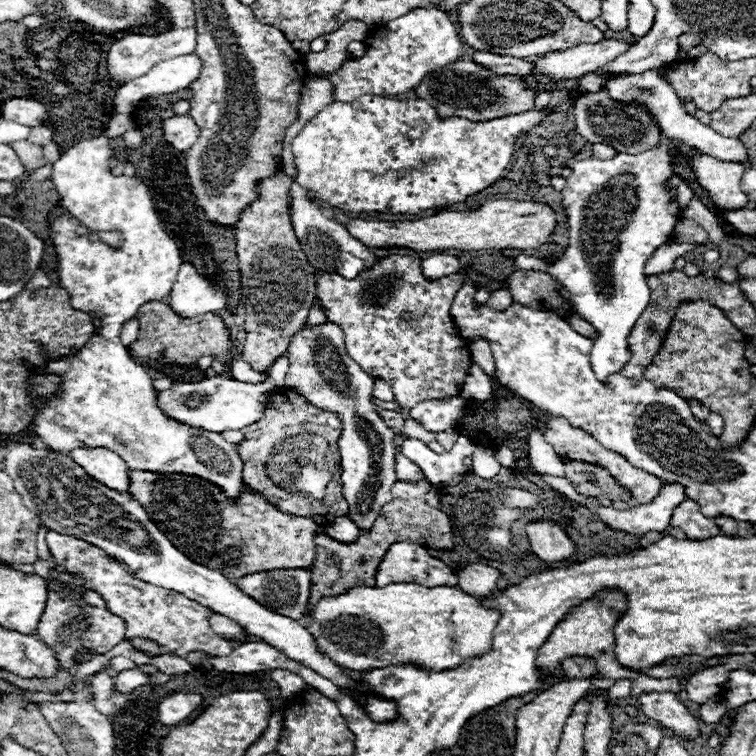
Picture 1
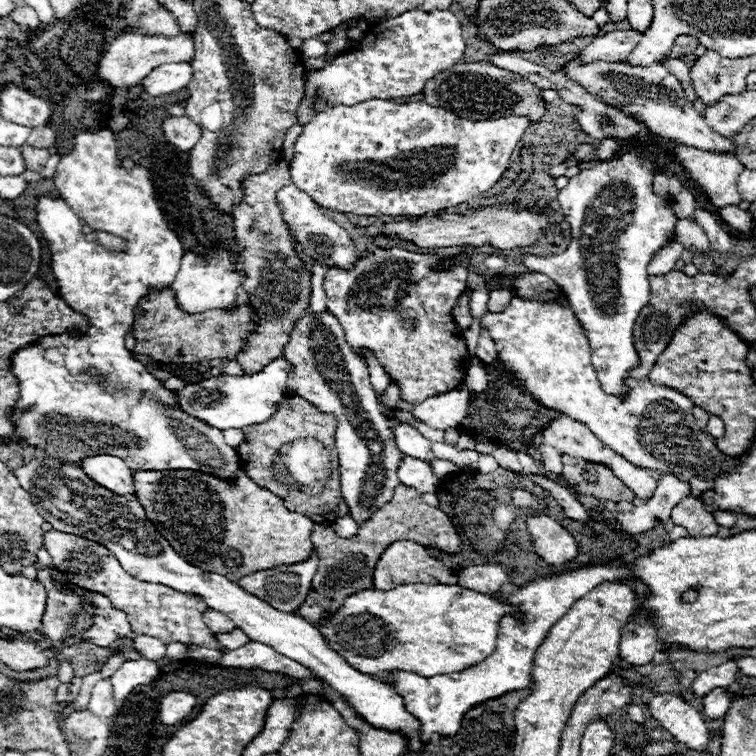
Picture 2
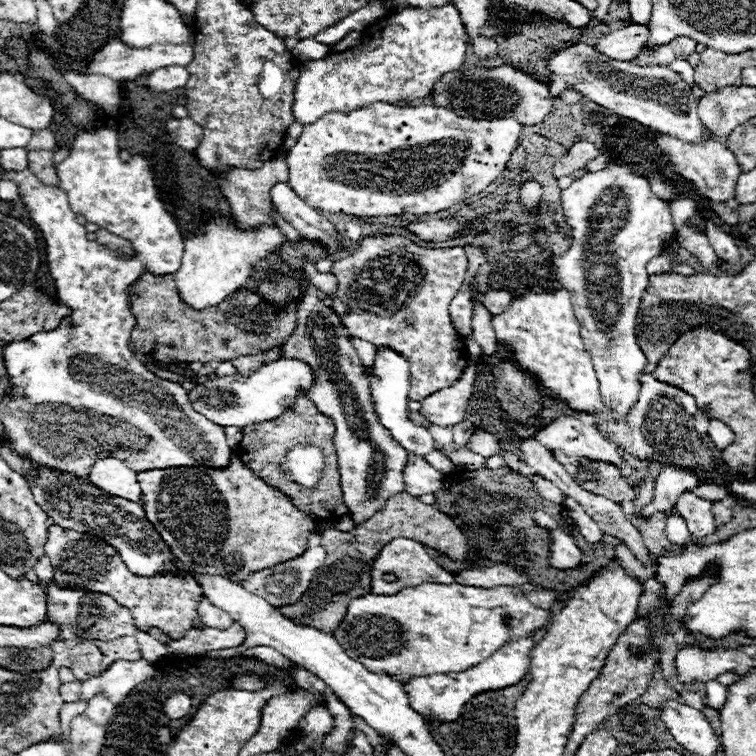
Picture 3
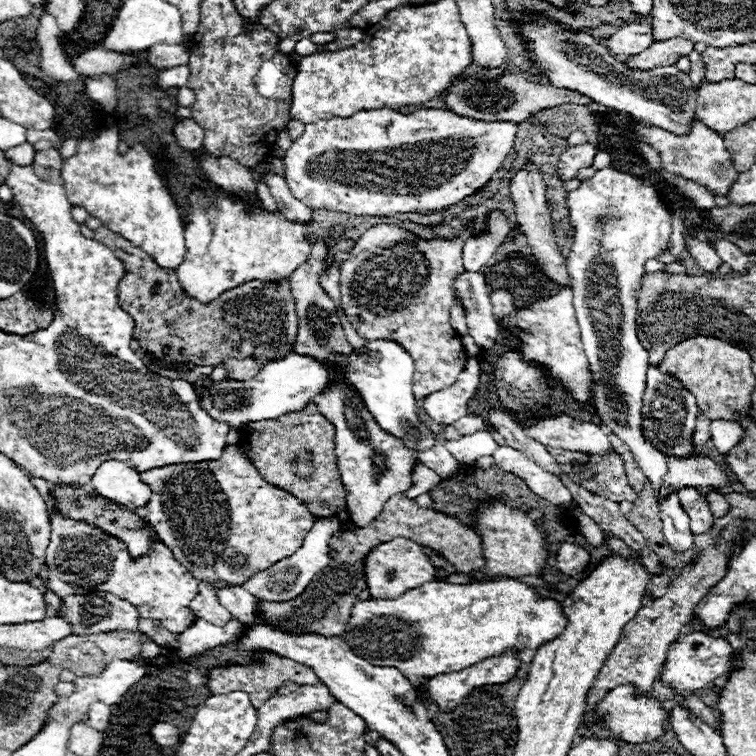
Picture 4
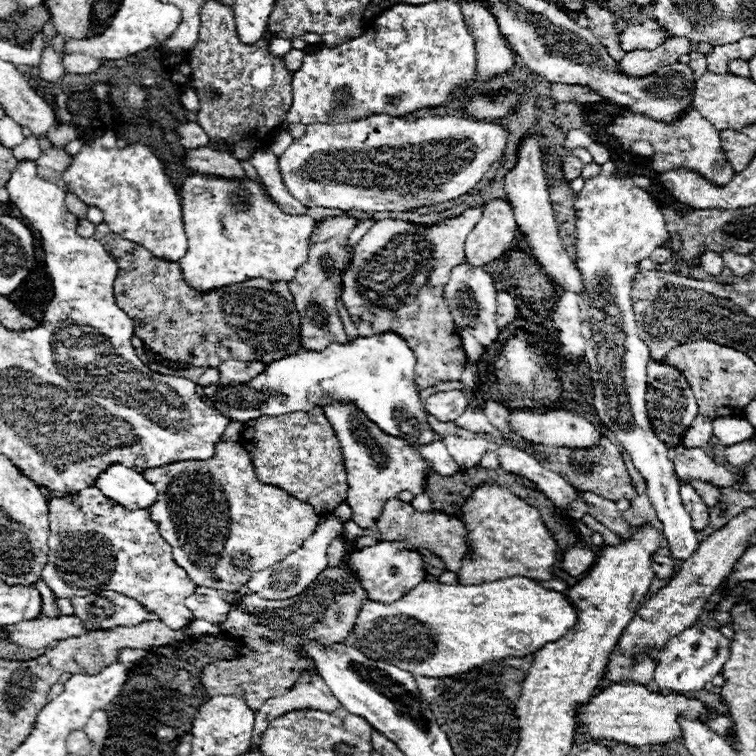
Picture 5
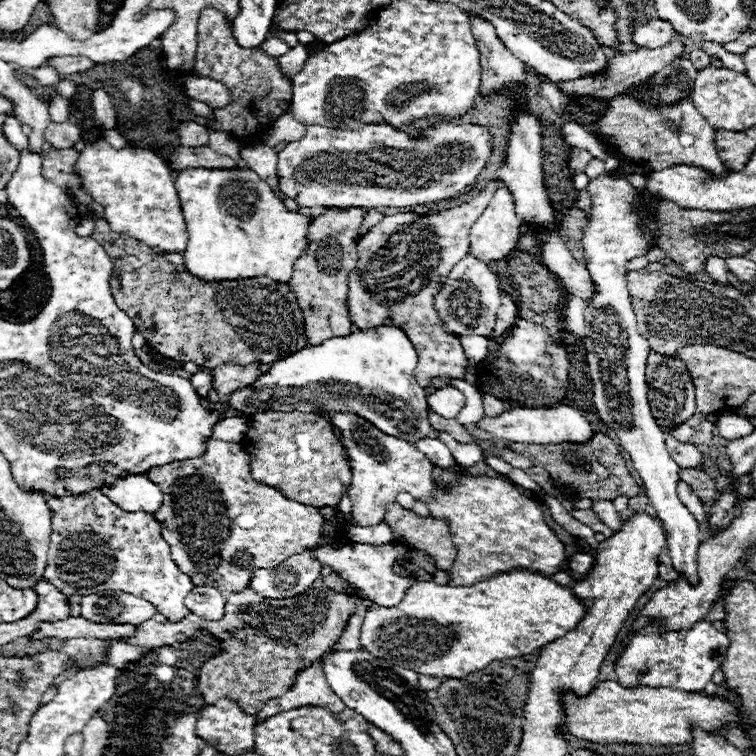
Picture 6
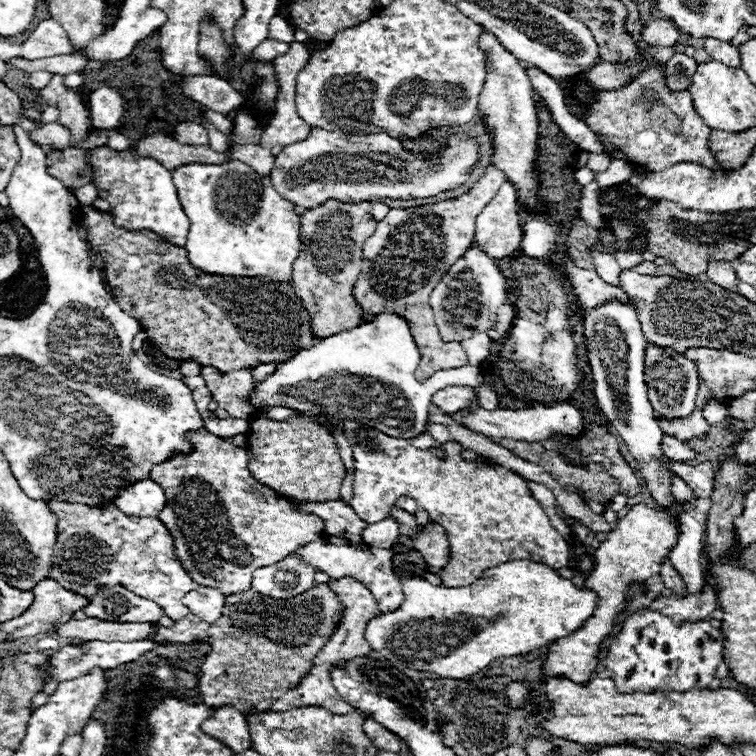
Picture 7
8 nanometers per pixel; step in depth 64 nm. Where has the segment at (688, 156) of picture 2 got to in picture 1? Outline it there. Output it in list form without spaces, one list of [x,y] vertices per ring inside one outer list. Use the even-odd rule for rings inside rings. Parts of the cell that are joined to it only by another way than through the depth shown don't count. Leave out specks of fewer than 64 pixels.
[[[698,152],[690,158],[690,166],[698,184],[710,192],[710,198],[718,208],[734,210],[746,206],[748,198],[740,192],[740,178],[746,168],[740,162],[722,162]]]

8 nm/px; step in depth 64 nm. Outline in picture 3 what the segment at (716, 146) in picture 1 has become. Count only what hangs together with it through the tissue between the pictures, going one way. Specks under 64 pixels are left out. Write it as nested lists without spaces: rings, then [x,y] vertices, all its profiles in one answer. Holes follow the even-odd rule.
[[[584,42],[556,50],[548,60],[552,94],[560,94],[564,88],[580,92],[586,100],[596,102],[618,116],[636,120],[652,130],[676,136],[680,140],[702,140],[708,132],[696,114],[696,100],[692,88],[668,66],[636,66],[624,60],[612,60],[594,46]]]

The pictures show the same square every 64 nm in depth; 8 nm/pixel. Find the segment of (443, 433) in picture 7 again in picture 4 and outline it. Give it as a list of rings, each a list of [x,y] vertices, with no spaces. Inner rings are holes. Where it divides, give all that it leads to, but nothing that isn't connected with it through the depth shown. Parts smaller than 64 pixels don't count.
[[[480,430],[480,432],[472,434],[472,436],[464,436],[460,440],[444,440],[444,446],[448,448],[448,452],[462,466],[464,464],[472,466],[478,458],[488,456],[488,454],[492,454],[498,448],[498,444],[494,442],[494,438],[488,432],[484,432],[484,430]]]

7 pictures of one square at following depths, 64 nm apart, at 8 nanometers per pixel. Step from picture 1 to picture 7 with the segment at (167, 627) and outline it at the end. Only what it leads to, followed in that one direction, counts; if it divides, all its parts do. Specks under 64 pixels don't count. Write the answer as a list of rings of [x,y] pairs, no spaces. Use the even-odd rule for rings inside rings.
[[[48,502],[48,508],[58,518],[50,578],[58,580],[60,586],[84,596],[94,596],[104,588],[124,586],[130,592],[160,604],[172,620],[180,620],[190,614],[190,610],[182,604],[182,598],[196,588],[196,582],[174,556],[172,536],[158,518],[126,516],[114,504],[98,510],[84,504]]]

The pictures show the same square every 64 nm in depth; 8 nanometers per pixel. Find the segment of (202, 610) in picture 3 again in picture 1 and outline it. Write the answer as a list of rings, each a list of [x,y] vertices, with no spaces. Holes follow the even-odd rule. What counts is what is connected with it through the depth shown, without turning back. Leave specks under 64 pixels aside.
[[[212,612],[208,616],[208,622],[210,622],[210,628],[218,634],[218,636],[224,636],[224,638],[232,638],[232,640],[240,640],[242,636],[248,636],[234,620],[230,620],[228,616],[222,616],[218,612]]]

